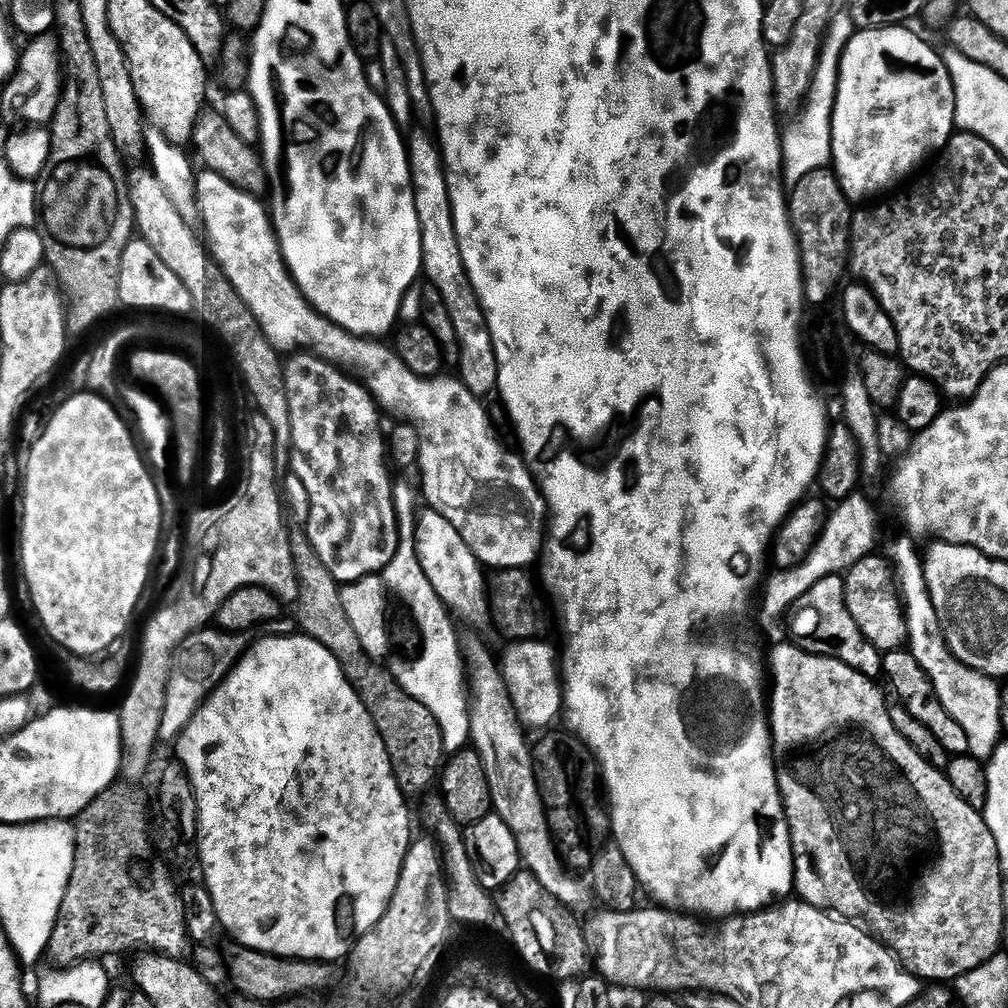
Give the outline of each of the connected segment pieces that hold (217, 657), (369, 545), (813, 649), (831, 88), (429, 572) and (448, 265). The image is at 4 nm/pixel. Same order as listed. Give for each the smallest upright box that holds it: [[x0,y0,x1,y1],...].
[[160,626,234,741],[284,354,400,586],[791,575,883,678],[782,14,854,185],[416,510,490,624],[406,127,498,398]]

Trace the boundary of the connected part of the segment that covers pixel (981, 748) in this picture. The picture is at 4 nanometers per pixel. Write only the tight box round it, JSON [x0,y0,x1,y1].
[883,534,1006,762]

